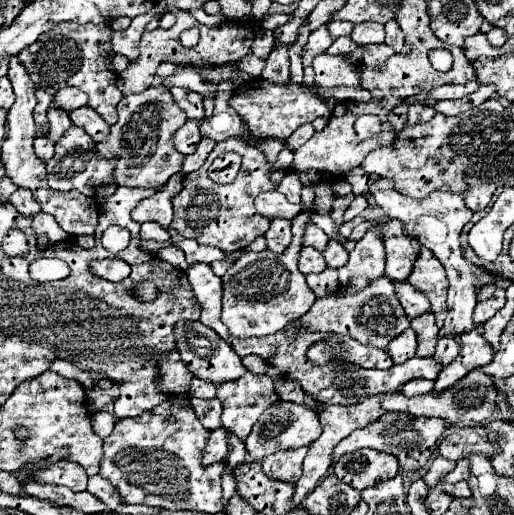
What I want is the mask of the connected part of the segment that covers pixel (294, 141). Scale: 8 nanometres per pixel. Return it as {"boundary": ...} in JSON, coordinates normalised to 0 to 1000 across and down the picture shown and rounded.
{"boundary":[[[605,239],[586,243],[586,250],[578,250],[578,254],[558,270],[558,285],[562,285],[566,293],[578,293],[593,274],[601,274],[601,270],[609,266],[609,258],[613,258],[613,250],[609,250]]]}

